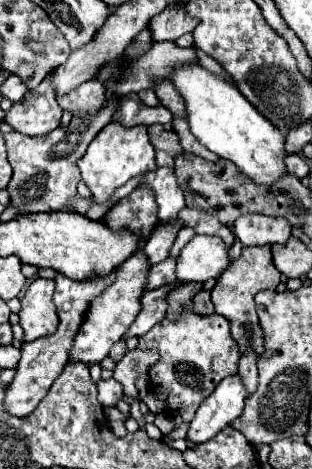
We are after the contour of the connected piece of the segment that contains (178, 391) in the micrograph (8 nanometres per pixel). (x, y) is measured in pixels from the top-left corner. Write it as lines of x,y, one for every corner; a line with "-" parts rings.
180,283
172,291
168,291
166,303
168,313
164,321
154,325
144,337
138,339
138,349
142,351
158,351
160,359
150,367
150,391
158,401
164,403
164,411
168,415
182,417
184,423
194,419
200,403
212,395
216,385
238,371
238,347
230,337
230,325
224,317
198,315
192,311
192,297
202,289
202,285

